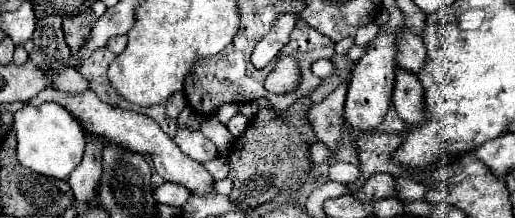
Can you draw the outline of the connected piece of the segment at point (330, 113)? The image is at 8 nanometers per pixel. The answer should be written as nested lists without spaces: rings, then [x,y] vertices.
[[[347,82],[341,84],[335,92],[331,92],[323,102],[313,104],[307,112],[307,120],[311,122],[317,140],[323,140],[329,150],[339,148],[339,140],[343,138],[345,132],[343,128],[345,90],[347,90]]]

